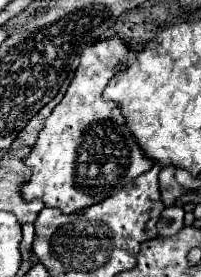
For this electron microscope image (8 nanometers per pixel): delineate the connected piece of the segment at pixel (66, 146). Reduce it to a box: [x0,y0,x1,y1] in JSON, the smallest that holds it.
[19,37,153,215]

